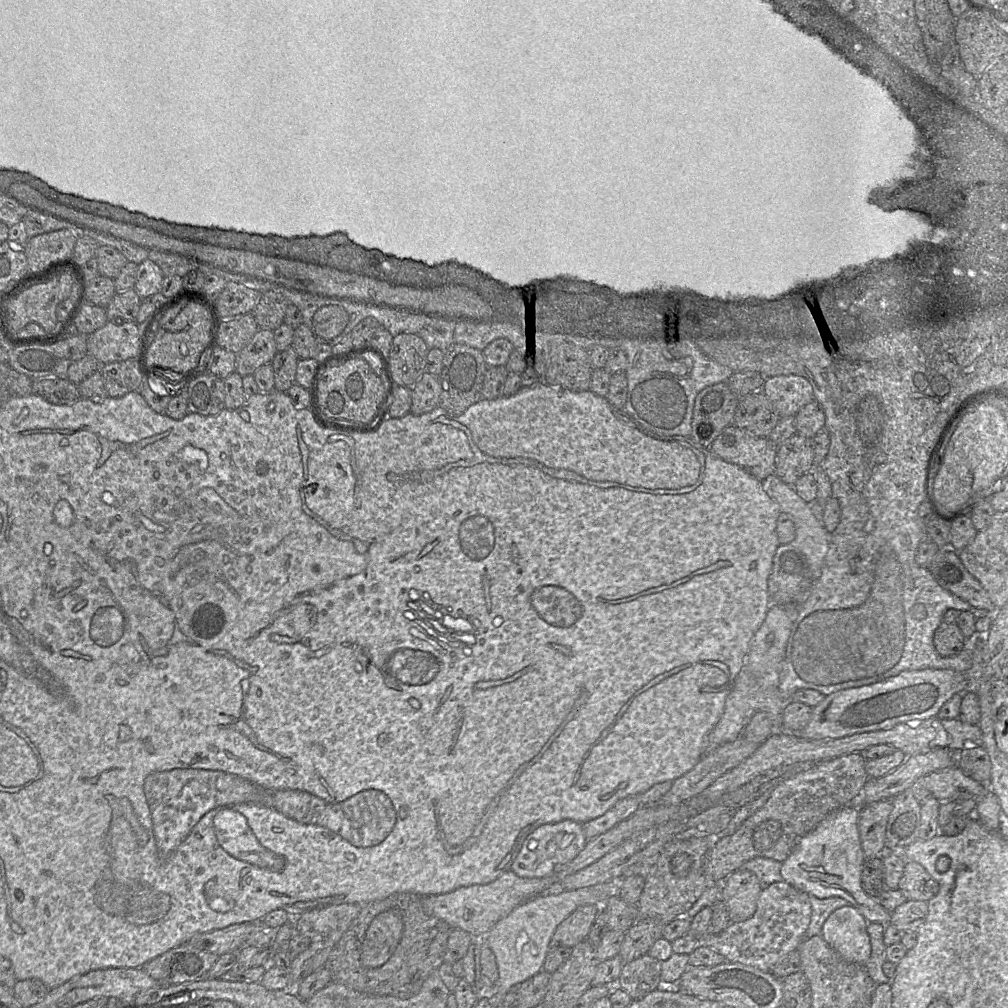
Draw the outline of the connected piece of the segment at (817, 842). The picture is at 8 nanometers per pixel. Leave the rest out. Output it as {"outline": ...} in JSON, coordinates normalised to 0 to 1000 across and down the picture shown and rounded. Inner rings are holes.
{"outline":[[[845,799],[837,800],[819,811],[808,823],[794,832],[782,851],[776,856],[775,869],[788,881],[813,892],[834,890],[848,900],[862,916],[880,918],[883,916],[884,905],[859,887],[855,881],[854,867],[858,849],[853,835],[851,812],[852,802]]]}

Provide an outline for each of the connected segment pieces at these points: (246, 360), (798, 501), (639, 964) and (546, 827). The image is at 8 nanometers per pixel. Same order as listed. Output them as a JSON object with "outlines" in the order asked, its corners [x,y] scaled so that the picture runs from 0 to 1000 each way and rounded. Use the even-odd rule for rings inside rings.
{"outlines":[[[[257,326],[250,337],[234,351],[234,369],[240,374],[251,372],[256,365],[269,360],[275,349],[272,329]]],[[[767,471],[758,478],[760,488],[769,496],[775,505],[775,508],[783,510],[789,521],[789,534],[786,539],[795,547],[801,557],[804,571],[810,576],[814,568],[814,564],[822,545],[822,531],[808,508],[808,502],[799,498],[789,487],[788,483],[775,477]]],[[[639,946],[620,955],[611,978],[628,992],[636,991],[656,978],[657,954]]],[[[558,813],[539,817],[530,822],[520,833],[507,858],[507,864],[518,871],[538,871],[568,853],[580,840],[582,831],[578,817],[569,813]]]]}

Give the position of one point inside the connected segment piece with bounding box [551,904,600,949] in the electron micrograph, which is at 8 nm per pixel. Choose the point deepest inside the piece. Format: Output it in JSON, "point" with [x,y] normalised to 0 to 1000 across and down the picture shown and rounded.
{"point":[570,921]}

